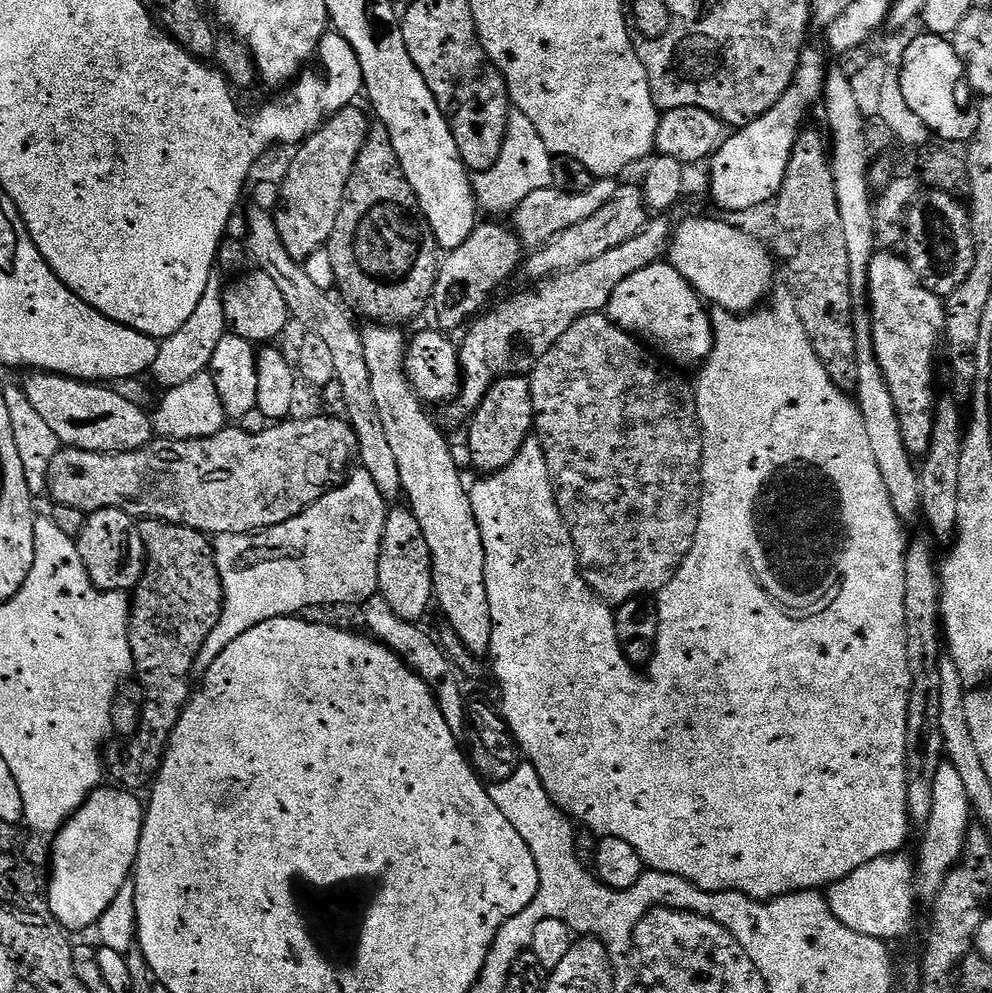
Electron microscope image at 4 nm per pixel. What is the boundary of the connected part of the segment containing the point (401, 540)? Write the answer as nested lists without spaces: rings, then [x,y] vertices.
[[[393,507],[386,518],[380,547],[378,592],[389,602],[398,618],[420,622],[427,614],[428,607],[433,607],[434,604],[432,554],[427,536],[415,513],[404,508]]]

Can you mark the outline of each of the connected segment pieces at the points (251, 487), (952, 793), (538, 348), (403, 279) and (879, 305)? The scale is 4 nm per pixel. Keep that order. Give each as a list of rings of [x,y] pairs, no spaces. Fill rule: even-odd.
[[[323,414],[312,416],[309,420],[296,420],[289,418],[283,422],[270,426],[262,434],[246,434],[239,426],[228,426],[213,436],[202,440],[171,440],[165,438],[153,439],[152,443],[136,452],[87,452],[81,448],[65,447],[59,451],[52,462],[51,473],[47,477],[47,491],[52,494],[57,505],[62,507],[74,507],[84,513],[91,514],[103,508],[117,508],[133,518],[147,518],[148,520],[159,520],[166,524],[181,524],[184,528],[193,528],[199,532],[215,538],[222,534],[255,534],[266,528],[273,528],[282,522],[286,522],[295,516],[301,516],[314,502],[322,499],[326,493],[333,488],[339,488],[345,483],[350,469],[358,456],[356,434],[352,425],[344,418],[333,418]]]
[[[942,762],[938,766],[938,774],[934,778],[934,804],[926,829],[924,841],[920,844],[920,880],[932,890],[939,889],[945,876],[957,866],[964,855],[970,825],[974,820],[974,809],[968,795],[966,785],[962,783],[962,774],[954,770],[951,762]]]
[[[649,219],[647,226],[634,238],[630,238],[630,242],[622,242],[622,246],[614,246],[614,250],[606,250],[602,258],[594,258],[586,262],[586,266],[578,266],[573,272],[561,272],[537,283],[533,292],[520,292],[505,304],[497,303],[491,311],[481,315],[467,329],[468,337],[464,341],[461,339],[458,344],[462,377],[458,405],[460,404],[461,410],[467,414],[474,413],[497,380],[531,373],[536,363],[556,345],[558,338],[562,338],[566,330],[570,330],[570,326],[574,326],[574,322],[578,322],[583,316],[603,313],[614,290],[618,290],[623,280],[630,278],[630,274],[638,274],[638,270],[646,270],[646,266],[657,263],[667,253],[668,241],[671,240],[673,231],[671,223],[668,225],[664,220]]]
[[[383,126],[369,131],[368,140],[358,154],[352,177],[346,186],[342,210],[326,250],[334,266],[339,299],[357,317],[365,316],[368,322],[385,326],[405,326],[411,320],[418,319],[427,304],[429,307],[436,290],[436,274],[440,271],[442,252],[410,182],[406,182],[406,174],[398,162],[398,154],[394,154],[390,134]]]
[[[880,250],[868,271],[867,303],[872,304],[870,319],[876,357],[894,394],[894,406],[898,406],[906,448],[913,457],[923,457],[931,445],[936,418],[936,351],[941,351],[945,339],[945,301],[926,290],[903,255]]]

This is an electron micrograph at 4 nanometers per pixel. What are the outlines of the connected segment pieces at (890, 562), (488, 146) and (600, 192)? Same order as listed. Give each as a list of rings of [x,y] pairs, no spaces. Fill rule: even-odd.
[[[781,286],[781,288],[780,288],[780,289],[779,289],[779,288],[780,288],[780,287],[777,287],[777,288],[776,288],[776,289],[775,289],[775,291],[773,291],[773,292],[772,292],[772,293],[771,293],[771,296],[770,296],[770,303],[769,303],[769,304],[768,304],[768,305],[767,305],[767,306],[764,306],[764,307],[761,307],[761,308],[760,308],[760,309],[759,309],[759,310],[753,310],[753,311],[751,311],[751,312],[749,312],[749,313],[747,313],[747,314],[733,314],[733,313],[731,313],[731,312],[728,312],[728,311],[727,311],[727,309],[725,309],[725,308],[720,308],[720,307],[717,307],[717,306],[716,306],[716,307],[713,307],[713,308],[712,308],[712,309],[711,309],[711,312],[710,312],[710,315],[711,315],[711,317],[712,317],[712,333],[713,333],[713,334],[714,334],[714,342],[713,342],[713,343],[712,343],[712,353],[711,353],[711,354],[710,354],[710,355],[709,355],[709,356],[708,356],[708,358],[707,358],[707,360],[705,360],[705,361],[704,361],[704,363],[703,363],[703,365],[702,365],[702,367],[701,367],[701,368],[700,368],[700,369],[699,369],[699,372],[700,372],[700,371],[701,371],[701,372],[700,372],[700,377],[698,377],[698,378],[697,378],[697,380],[694,380],[694,391],[695,391],[695,394],[696,394],[696,413],[697,413],[697,414],[698,414],[698,418],[699,418],[699,419],[700,419],[700,435],[701,435],[701,436],[703,436],[703,437],[704,437],[704,465],[703,465],[703,466],[702,466],[702,470],[701,470],[701,471],[700,471],[700,479],[701,479],[701,481],[702,481],[702,491],[701,491],[701,493],[700,493],[700,521],[699,521],[699,522],[698,522],[698,534],[697,534],[697,535],[696,535],[696,537],[695,537],[695,538],[694,538],[694,546],[693,546],[693,547],[692,547],[692,549],[691,549],[691,550],[690,550],[690,554],[686,554],[686,558],[685,558],[685,559],[684,559],[684,564],[683,564],[683,565],[682,565],[682,566],[681,566],[681,567],[680,567],[680,569],[678,569],[678,570],[677,570],[677,571],[676,571],[676,576],[675,576],[675,577],[674,577],[674,578],[673,578],[673,580],[672,580],[672,581],[670,581],[670,582],[669,582],[669,584],[668,584],[668,585],[667,585],[667,586],[666,586],[666,587],[664,587],[664,589],[662,589],[662,590],[661,590],[661,592],[659,592],[659,593],[658,593],[658,607],[659,607],[659,610],[660,610],[660,637],[659,637],[659,638],[658,638],[658,642],[657,642],[657,643],[656,643],[656,652],[655,652],[655,653],[654,653],[654,655],[653,655],[653,656],[652,656],[652,658],[651,658],[651,664],[650,664],[650,669],[651,669],[651,668],[652,668],[652,673],[650,673],[650,674],[649,674],[649,676],[643,676],[643,674],[642,674],[642,673],[640,673],[640,672],[643,672],[643,671],[640,671],[640,670],[638,670],[638,668],[637,668],[637,665],[635,665],[635,664],[633,664],[633,663],[632,663],[632,661],[631,661],[631,660],[629,660],[629,659],[628,659],[628,657],[627,657],[627,656],[625,656],[625,655],[624,655],[624,650],[623,650],[623,648],[621,648],[621,646],[620,646],[620,636],[619,636],[619,635],[618,635],[618,633],[617,633],[617,632],[616,632],[616,617],[615,617],[615,615],[614,615],[614,612],[613,612],[613,609],[612,609],[612,608],[611,608],[611,607],[609,607],[609,605],[608,605],[608,604],[607,604],[607,603],[605,603],[605,601],[603,601],[603,600],[601,600],[601,599],[600,599],[600,597],[599,597],[599,596],[597,596],[597,595],[596,595],[596,592],[595,592],[595,591],[594,591],[594,590],[593,590],[593,589],[592,589],[592,588],[591,588],[591,586],[590,586],[590,585],[588,585],[588,583],[587,583],[587,582],[586,582],[586,581],[585,581],[585,580],[584,580],[584,574],[583,574],[583,572],[581,572],[581,571],[580,571],[580,563],[579,563],[579,561],[576,561],[576,560],[573,560],[573,557],[572,557],[572,555],[573,555],[573,552],[574,552],[574,549],[573,549],[573,546],[572,546],[572,537],[571,537],[571,536],[569,536],[569,534],[568,534],[568,529],[567,529],[567,528],[565,528],[565,527],[564,527],[564,517],[563,517],[563,516],[561,516],[561,515],[560,515],[560,507],[559,507],[559,506],[557,506],[557,505],[556,505],[556,492],[555,492],[555,490],[553,490],[553,488],[552,488],[552,476],[551,476],[551,474],[550,474],[550,473],[548,473],[548,463],[547,463],[547,462],[546,462],[546,454],[545,454],[545,453],[544,453],[544,448],[543,448],[543,447],[542,447],[542,445],[540,445],[540,441],[539,441],[539,439],[536,439],[536,438],[529,438],[529,439],[528,439],[528,440],[527,440],[527,441],[526,441],[526,442],[525,442],[525,444],[524,444],[524,445],[523,445],[523,446],[522,446],[522,448],[521,448],[521,452],[520,452],[520,453],[519,453],[519,454],[518,454],[518,456],[517,456],[517,457],[516,457],[516,458],[514,458],[514,460],[513,460],[513,461],[512,461],[512,462],[510,462],[510,464],[509,464],[509,465],[508,465],[508,466],[506,466],[506,468],[505,468],[505,469],[502,469],[502,471],[500,471],[500,472],[499,472],[499,473],[497,473],[497,474],[496,474],[496,475],[485,475],[485,476],[484,476],[484,477],[483,477],[483,478],[480,478],[480,479],[478,479],[478,480],[480,480],[480,481],[478,481],[478,482],[477,482],[477,484],[476,484],[476,485],[474,485],[474,486],[473,486],[473,485],[471,485],[471,488],[470,488],[470,495],[471,495],[471,497],[472,497],[472,509],[473,509],[473,510],[474,510],[474,518],[475,518],[475,519],[476,519],[476,521],[477,521],[477,522],[478,522],[478,530],[479,530],[479,531],[480,531],[480,533],[481,533],[481,534],[482,534],[482,546],[483,546],[483,547],[484,547],[484,553],[485,553],[485,554],[486,554],[486,590],[487,590],[487,591],[488,591],[488,594],[489,594],[489,596],[491,596],[491,597],[492,597],[492,601],[491,601],[491,602],[490,602],[490,614],[491,614],[491,615],[492,615],[492,651],[491,651],[491,653],[490,653],[490,661],[491,661],[491,660],[492,660],[492,668],[493,668],[493,670],[494,670],[494,671],[496,671],[496,680],[497,680],[497,682],[498,682],[498,683],[500,683],[500,692],[501,692],[501,694],[502,694],[502,695],[504,695],[504,708],[503,708],[503,707],[502,707],[502,715],[503,715],[503,718],[504,718],[504,720],[505,720],[505,722],[506,722],[506,723],[508,723],[508,729],[510,729],[510,731],[511,731],[511,732],[512,732],[512,739],[513,739],[513,740],[515,740],[515,741],[516,741],[516,743],[517,743],[517,745],[518,745],[518,748],[519,748],[519,751],[520,751],[520,752],[521,752],[521,753],[523,753],[523,755],[524,755],[524,752],[525,752],[525,754],[526,754],[526,755],[528,755],[528,756],[525,756],[525,757],[526,757],[526,760],[527,760],[527,763],[529,763],[529,764],[533,764],[533,765],[534,765],[534,766],[535,766],[535,767],[536,767],[536,769],[537,769],[537,770],[538,770],[538,774],[539,774],[539,775],[540,775],[540,777],[541,777],[541,778],[542,778],[542,782],[543,782],[543,783],[544,783],[544,788],[545,788],[545,789],[546,789],[546,791],[548,791],[548,792],[549,792],[549,793],[550,793],[550,795],[551,795],[551,796],[552,796],[552,801],[553,801],[553,802],[555,802],[555,803],[556,803],[556,804],[557,804],[557,805],[558,805],[558,807],[559,807],[559,808],[560,808],[560,809],[561,809],[561,810],[563,810],[563,811],[564,811],[564,815],[565,815],[565,816],[567,816],[567,817],[569,817],[569,818],[571,818],[571,819],[572,819],[572,820],[573,820],[573,821],[576,821],[576,822],[579,822],[579,823],[580,823],[580,824],[581,824],[581,825],[590,825],[590,827],[591,827],[591,828],[592,828],[592,829],[593,829],[593,831],[595,831],[595,832],[596,832],[596,835],[597,835],[597,836],[598,836],[598,837],[600,837],[600,838],[603,838],[603,837],[606,837],[606,836],[613,836],[613,837],[614,837],[614,838],[622,838],[622,842],[630,842],[630,846],[634,846],[634,850],[638,850],[638,854],[639,854],[639,855],[640,855],[640,856],[641,856],[641,858],[642,858],[642,859],[644,859],[644,863],[645,863],[645,865],[647,865],[647,867],[648,867],[648,868],[649,868],[649,869],[651,869],[651,871],[654,871],[654,872],[665,872],[665,873],[666,873],[666,874],[678,874],[678,878],[686,878],[686,879],[687,879],[687,880],[689,880],[689,881],[690,881],[690,882],[691,882],[691,883],[692,883],[692,884],[696,884],[696,885],[697,885],[697,886],[699,886],[699,887],[700,887],[700,888],[701,888],[701,889],[702,889],[702,890],[710,890],[710,891],[711,891],[711,892],[741,892],[741,893],[742,893],[742,894],[746,894],[746,895],[747,895],[747,896],[749,896],[749,897],[750,897],[750,898],[754,898],[754,899],[755,899],[755,900],[776,900],[776,899],[777,899],[777,898],[779,898],[779,896],[789,896],[789,895],[790,895],[790,893],[792,893],[792,892],[811,892],[811,891],[813,891],[813,890],[824,890],[824,889],[827,889],[827,888],[828,888],[828,887],[829,887],[829,886],[831,886],[831,885],[833,885],[833,884],[836,884],[836,883],[838,883],[838,881],[840,881],[840,880],[841,880],[841,879],[842,879],[842,878],[846,878],[846,877],[847,877],[847,876],[849,876],[849,875],[850,875],[850,874],[851,874],[851,873],[852,873],[852,872],[853,872],[853,871],[854,871],[854,870],[858,870],[858,869],[859,869],[859,868],[861,868],[861,866],[863,866],[863,864],[865,864],[865,863],[866,863],[866,862],[874,862],[874,861],[875,861],[875,860],[877,860],[877,859],[878,859],[878,858],[882,858],[882,857],[883,857],[883,856],[891,856],[891,855],[893,855],[893,854],[896,854],[896,853],[899,853],[899,852],[900,852],[900,851],[901,851],[901,849],[903,849],[903,848],[900,848],[900,847],[902,847],[902,846],[903,846],[903,844],[904,844],[904,843],[906,843],[906,842],[907,842],[907,840],[908,840],[908,826],[909,826],[909,827],[910,827],[910,819],[909,819],[909,814],[908,814],[908,707],[909,707],[909,706],[910,706],[910,698],[911,698],[911,697],[912,697],[912,679],[911,679],[911,678],[910,678],[910,662],[909,662],[909,661],[908,661],[908,639],[907,639],[907,638],[906,638],[906,570],[905,570],[905,569],[904,569],[904,563],[905,563],[905,562],[906,562],[906,554],[907,554],[907,553],[908,553],[908,549],[907,549],[907,547],[906,547],[906,539],[905,539],[905,540],[904,540],[904,528],[905,528],[905,525],[904,525],[904,524],[903,524],[903,523],[902,523],[902,521],[901,521],[901,518],[900,518],[900,516],[899,516],[899,515],[898,515],[898,514],[897,514],[897,513],[896,513],[896,511],[895,511],[895,510],[894,510],[894,506],[893,506],[893,505],[892,505],[892,499],[891,499],[891,498],[890,498],[890,494],[889,494],[889,493],[888,493],[888,491],[887,491],[887,490],[886,490],[886,482],[885,482],[885,481],[884,481],[884,479],[883,479],[883,478],[882,478],[882,473],[881,473],[881,471],[879,471],[879,470],[878,470],[878,461],[877,461],[877,459],[875,459],[875,458],[874,458],[874,449],[873,449],[873,447],[871,447],[871,446],[870,446],[870,437],[869,437],[869,435],[867,435],[867,434],[866,434],[866,422],[865,422],[865,421],[864,421],[864,419],[863,419],[863,418],[862,418],[862,414],[861,414],[861,413],[860,413],[860,405],[859,405],[859,404],[857,404],[857,403],[856,403],[856,401],[855,401],[855,399],[853,399],[853,397],[852,397],[852,396],[851,396],[851,395],[849,395],[849,393],[848,393],[848,392],[847,392],[847,391],[845,391],[845,389],[843,389],[843,388],[841,388],[841,387],[840,387],[840,385],[839,385],[839,384],[837,384],[837,383],[836,383],[836,381],[835,381],[835,380],[833,380],[833,379],[832,379],[832,375],[831,375],[831,374],[830,374],[830,373],[829,373],[829,372],[827,372],[827,371],[826,371],[826,370],[825,370],[825,369],[824,369],[824,364],[823,364],[823,363],[822,363],[822,362],[821,362],[821,360],[820,360],[820,359],[819,359],[819,358],[818,358],[818,354],[817,354],[817,353],[816,353],[816,351],[815,351],[815,350],[814,350],[814,346],[813,346],[813,345],[812,345],[812,339],[811,339],[811,338],[810,338],[810,337],[808,337],[808,335],[807,335],[807,334],[806,334],[806,326],[802,326],[802,322],[801,322],[801,321],[800,321],[800,315],[799,315],[799,314],[798,314],[798,310],[797,310],[797,309],[796,309],[796,299],[794,299],[794,297],[792,297],[792,293],[791,293],[791,291],[789,291],[789,289],[788,289],[788,288],[787,288],[787,287],[784,287],[784,286]]]
[[[492,70],[485,80],[472,80],[469,84],[432,84],[432,93],[448,119],[450,130],[458,142],[460,157],[473,173],[485,172],[498,162],[508,133],[510,97],[508,83],[502,73]]]
[[[596,178],[593,185],[582,193],[560,192],[556,187],[551,187],[530,194],[530,198],[523,200],[510,216],[511,227],[519,236],[521,245],[528,250],[543,248],[555,236],[570,230],[570,226],[578,226],[578,222],[586,222],[586,218],[598,214],[598,210],[602,210],[616,197],[618,184],[612,180],[615,179]]]

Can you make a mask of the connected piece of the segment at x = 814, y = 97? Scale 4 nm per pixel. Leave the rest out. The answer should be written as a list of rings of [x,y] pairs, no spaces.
[[[812,46],[805,47],[786,94],[766,114],[729,135],[708,164],[712,198],[718,207],[728,212],[746,212],[766,203],[769,205],[779,195],[793,146],[807,123],[810,108],[823,99],[827,77],[823,54]]]

